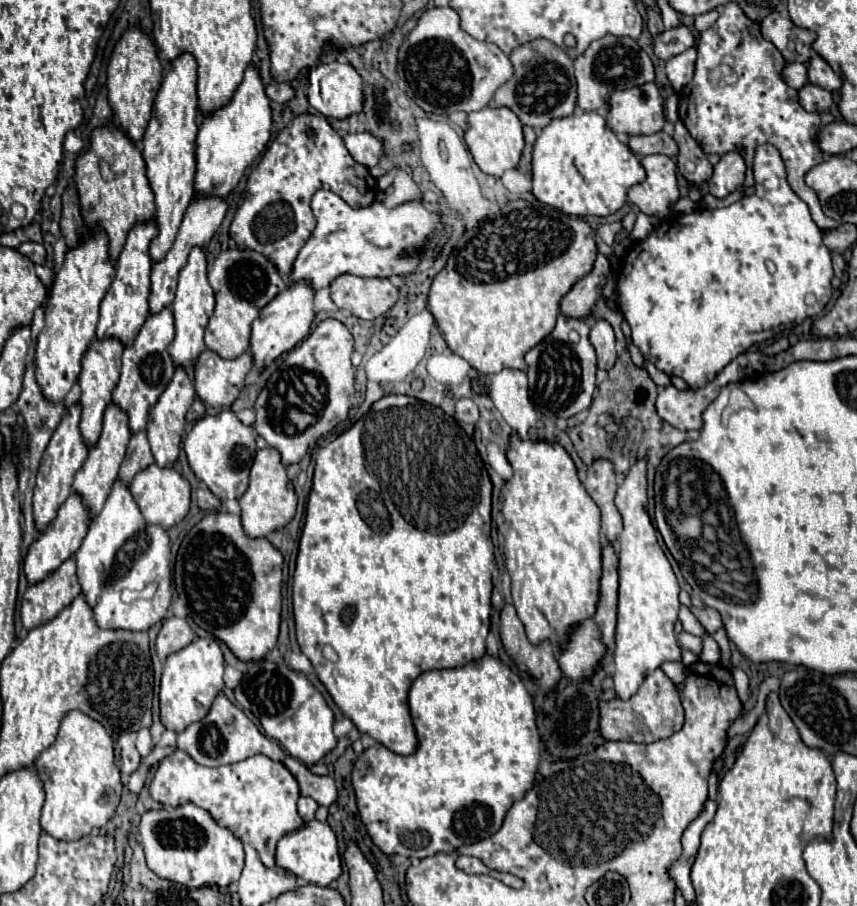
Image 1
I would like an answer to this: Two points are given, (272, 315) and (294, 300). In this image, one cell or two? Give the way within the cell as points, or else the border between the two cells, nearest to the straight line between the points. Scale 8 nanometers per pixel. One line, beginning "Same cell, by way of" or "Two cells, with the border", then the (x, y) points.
Same cell, by way of (275, 318)

